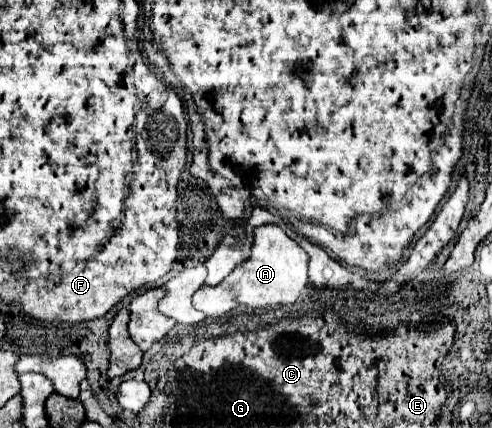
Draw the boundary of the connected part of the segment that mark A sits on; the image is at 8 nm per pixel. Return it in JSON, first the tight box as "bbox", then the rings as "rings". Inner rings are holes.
{"bbox":[193,225,309,317],"rings":[[[277,225],[257,227],[251,257],[235,267],[235,271],[223,283],[215,287],[201,287],[193,295],[193,305],[209,317],[221,317],[237,305],[247,305],[251,309],[269,305],[293,305],[309,282],[308,262],[307,253],[303,253],[303,249],[299,249],[299,245],[287,237],[283,229]]]}

